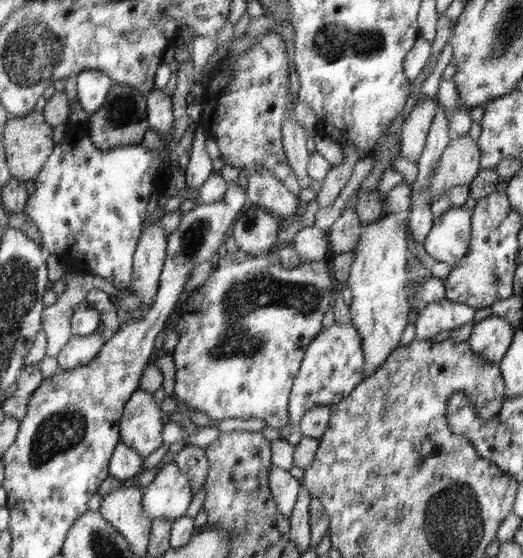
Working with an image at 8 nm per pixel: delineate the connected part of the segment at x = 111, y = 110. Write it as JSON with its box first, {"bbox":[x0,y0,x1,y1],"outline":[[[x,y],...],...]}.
{"bbox":[86,84,149,151],"outline":[[[113,84],[100,110],[93,112],[88,117],[86,126],[91,127],[89,135],[92,143],[106,151],[126,145],[140,145],[144,132],[148,132],[149,118],[146,118],[146,109],[145,94],[138,88],[132,88],[126,84]]]}

